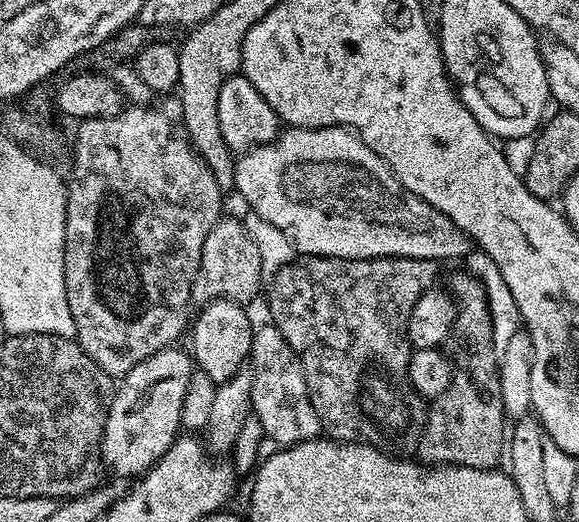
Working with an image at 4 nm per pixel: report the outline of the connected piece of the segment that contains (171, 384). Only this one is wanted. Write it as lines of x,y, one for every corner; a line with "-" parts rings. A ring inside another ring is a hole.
179,347
162,349
149,359
137,363
133,371
129,371
118,382
115,398
109,407
109,415
103,432
103,442
99,448
99,455
103,459
104,466
111,469
119,477
138,478
140,475
153,468
165,455
165,451
171,449
171,444
180,436
183,420
181,419
181,407
185,403
185,393
189,391
191,374
193,372
193,358
190,352
179,350

